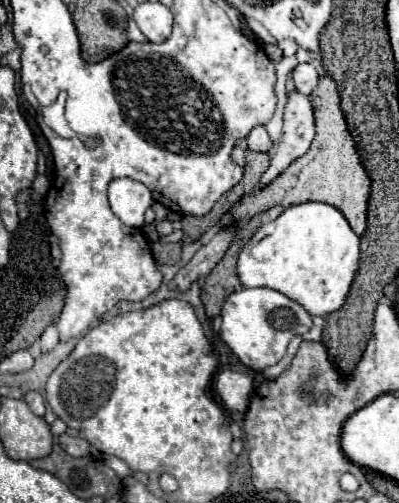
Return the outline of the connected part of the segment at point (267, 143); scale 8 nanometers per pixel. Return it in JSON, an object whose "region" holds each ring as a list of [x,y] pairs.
{"region":[[[255,126],[249,132],[247,146],[249,146],[249,150],[255,150],[255,152],[269,152],[269,154],[273,154],[273,150],[275,150],[275,144],[271,142],[265,126]]]}

